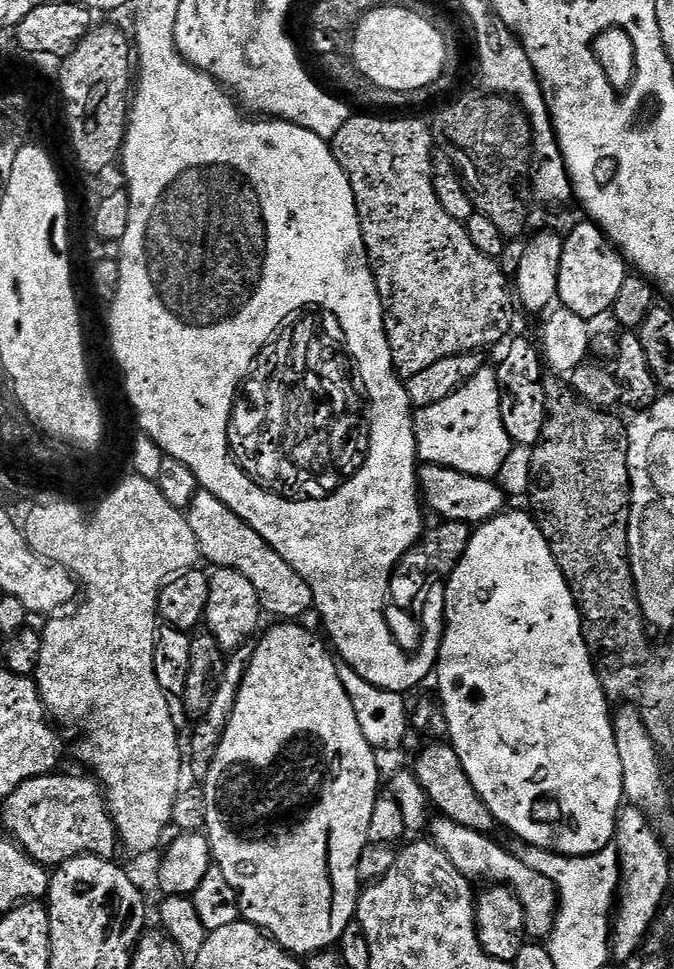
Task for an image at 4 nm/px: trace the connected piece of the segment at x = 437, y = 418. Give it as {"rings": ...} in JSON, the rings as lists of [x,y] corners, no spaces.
{"rings":[[[483,366],[448,398],[419,409],[414,419],[416,454],[424,464],[446,466],[471,476],[496,478],[513,447],[502,422],[500,377],[495,367]]]}

